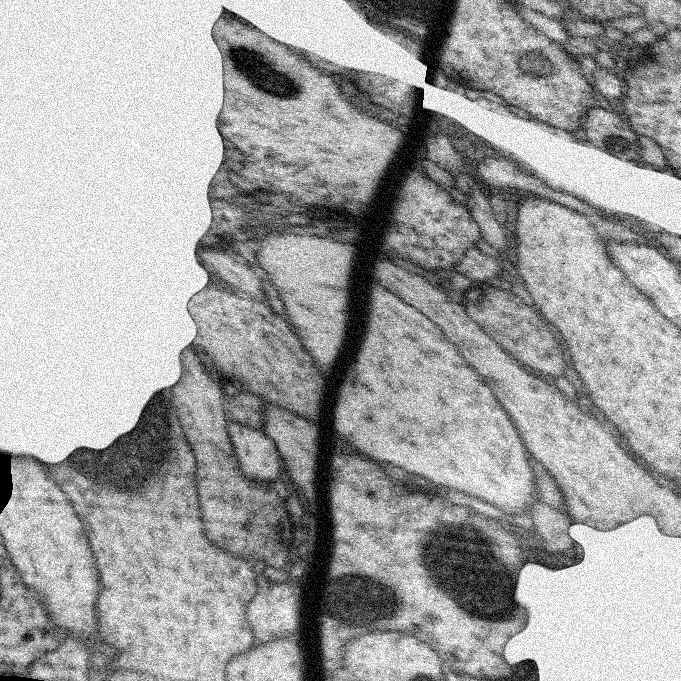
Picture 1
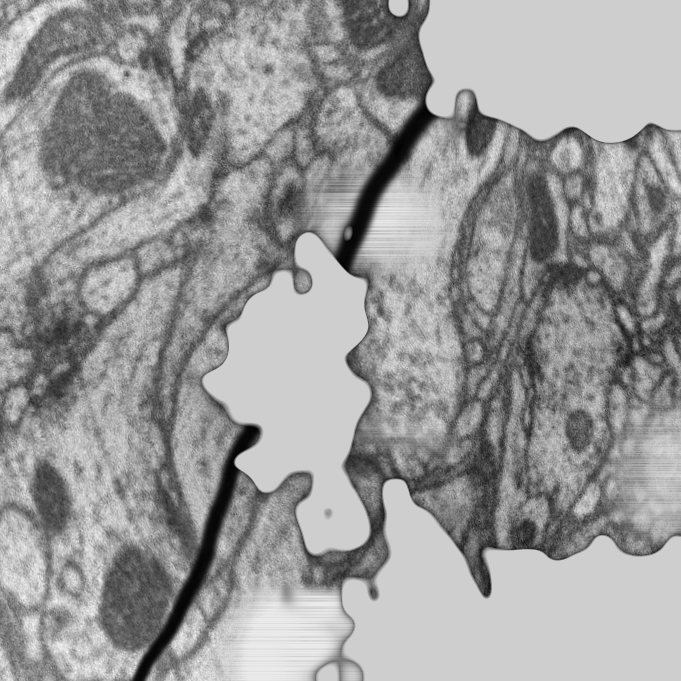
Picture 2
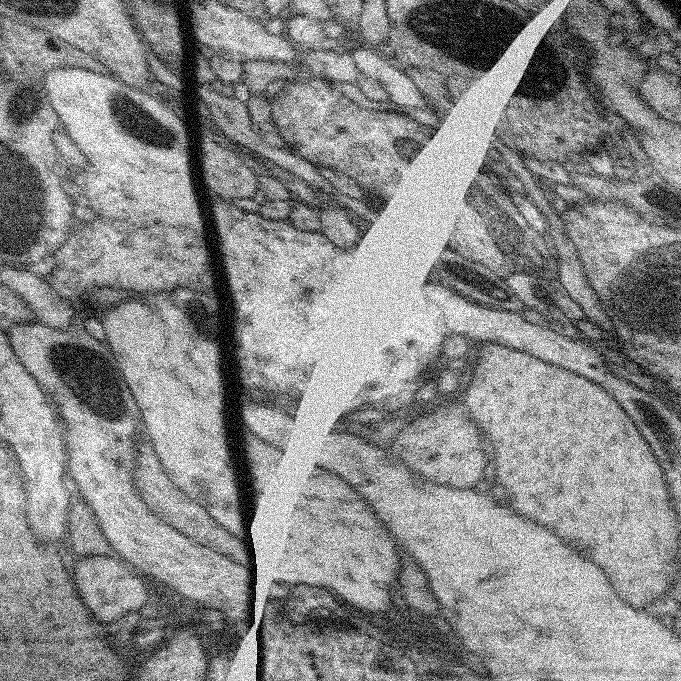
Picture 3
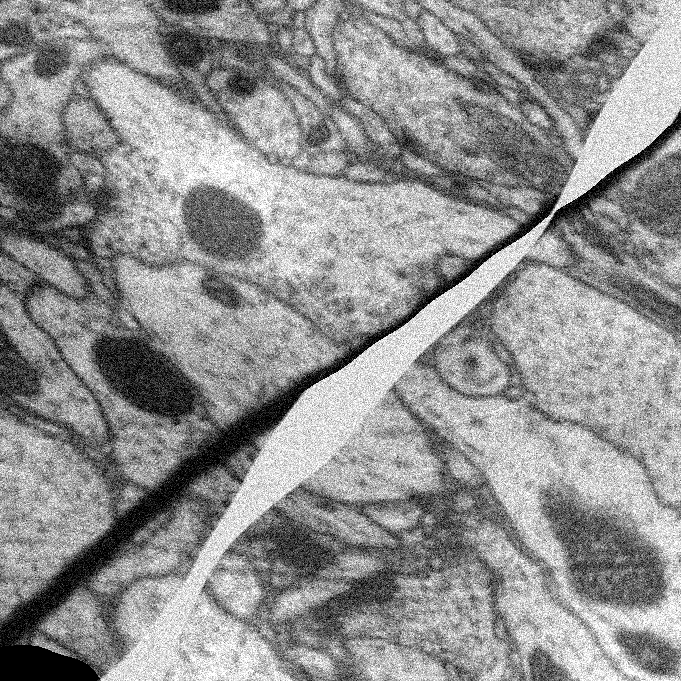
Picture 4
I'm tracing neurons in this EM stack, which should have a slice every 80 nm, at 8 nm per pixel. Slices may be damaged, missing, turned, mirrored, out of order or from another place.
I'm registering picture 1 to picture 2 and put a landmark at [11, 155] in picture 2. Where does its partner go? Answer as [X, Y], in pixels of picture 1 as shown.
[87, 495]

